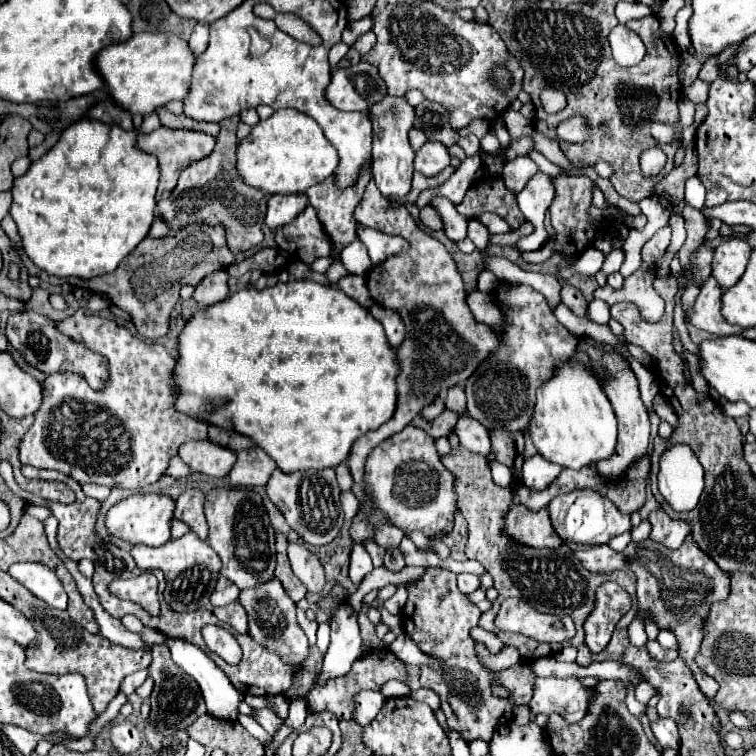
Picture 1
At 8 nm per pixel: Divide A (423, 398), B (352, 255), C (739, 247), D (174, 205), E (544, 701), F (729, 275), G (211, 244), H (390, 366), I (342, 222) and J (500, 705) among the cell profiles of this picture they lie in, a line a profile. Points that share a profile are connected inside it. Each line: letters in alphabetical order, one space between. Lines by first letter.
A
B
C F
D
E
G
H
I
J

